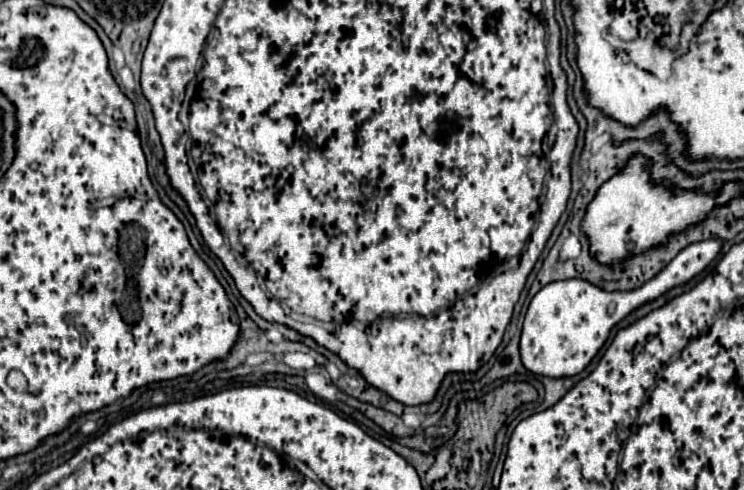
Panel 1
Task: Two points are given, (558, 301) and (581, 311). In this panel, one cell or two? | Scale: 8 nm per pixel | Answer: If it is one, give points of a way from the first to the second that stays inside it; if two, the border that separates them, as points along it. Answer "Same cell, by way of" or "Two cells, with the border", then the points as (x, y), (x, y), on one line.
Same cell, by way of (570, 311)

